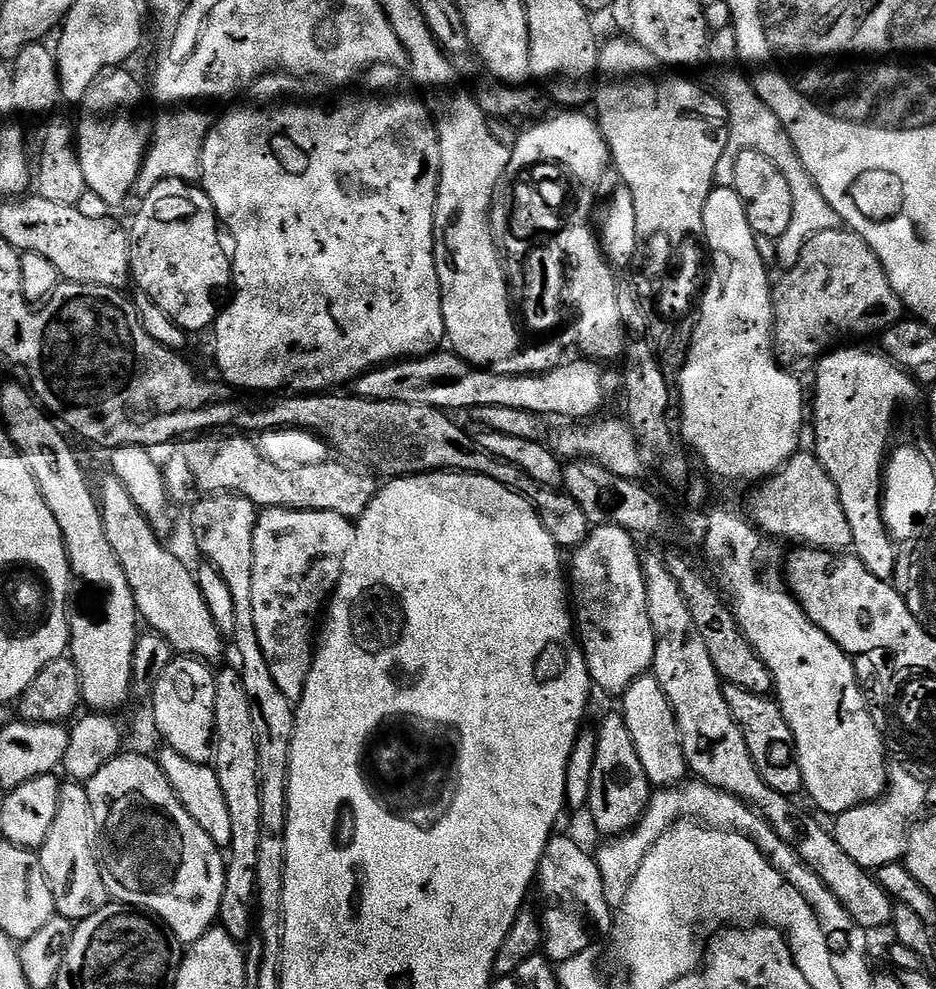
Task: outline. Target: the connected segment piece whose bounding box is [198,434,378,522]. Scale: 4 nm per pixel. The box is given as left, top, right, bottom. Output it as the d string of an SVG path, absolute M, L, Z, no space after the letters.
M236 434L233 440L226 441L217 450L216 457L208 464L208 469L199 473L198 488L204 494L245 496L260 510L265 508L330 510L355 522L376 497L378 491L376 480L375 475L332 458L318 466L279 468L262 458L255 443L247 435Z

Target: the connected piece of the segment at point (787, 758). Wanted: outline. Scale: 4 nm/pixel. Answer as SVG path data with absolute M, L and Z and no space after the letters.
M724 684L724 697L726 706L730 706L730 714L734 714L738 726L744 730L750 758L754 758L754 766L758 766L758 774L762 774L766 786L783 796L799 797L804 792L802 766L798 762L796 739L779 703L768 696L750 694L742 690L742 686L733 684Z

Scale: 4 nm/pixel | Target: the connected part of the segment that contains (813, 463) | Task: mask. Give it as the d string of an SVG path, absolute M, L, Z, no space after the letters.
M797 451L775 476L768 477L757 487L760 489L748 500L752 511L750 519L769 537L797 540L797 545L821 548L823 552L847 553L852 546L852 535L850 522L846 522L846 510L842 510L838 486L834 486L818 457L811 451L804 451Z

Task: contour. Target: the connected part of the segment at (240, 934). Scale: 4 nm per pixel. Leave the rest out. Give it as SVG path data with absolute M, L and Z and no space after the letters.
M235 667L224 668L215 673L214 682L214 767L218 774L218 783L226 798L226 807L230 813L231 837L226 850L222 906L219 907L220 926L227 930L236 941L245 943L250 934L250 924L254 922L256 904L256 882L258 874L258 842L262 842L262 794L260 793L260 775L258 774L258 738L254 734L254 714L250 714L250 698L246 695L239 671Z

